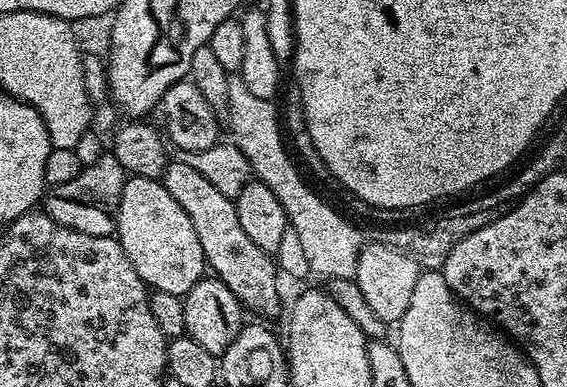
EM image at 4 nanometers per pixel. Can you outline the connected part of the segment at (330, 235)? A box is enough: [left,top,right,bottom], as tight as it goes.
[225,73,363,279]

